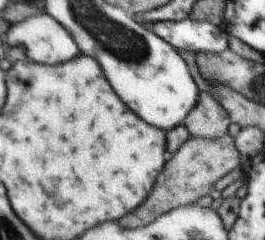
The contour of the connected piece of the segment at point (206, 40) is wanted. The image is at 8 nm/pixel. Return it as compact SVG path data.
M207 21L156 22L150 30L162 41L168 42L176 51L188 50L193 53L220 53L229 49L229 35L222 26Z

